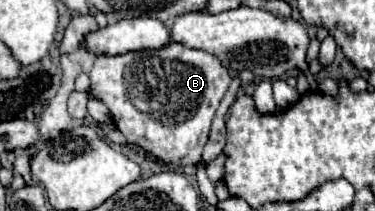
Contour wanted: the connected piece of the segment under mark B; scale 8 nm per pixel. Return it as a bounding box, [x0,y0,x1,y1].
[89,43,231,165]

